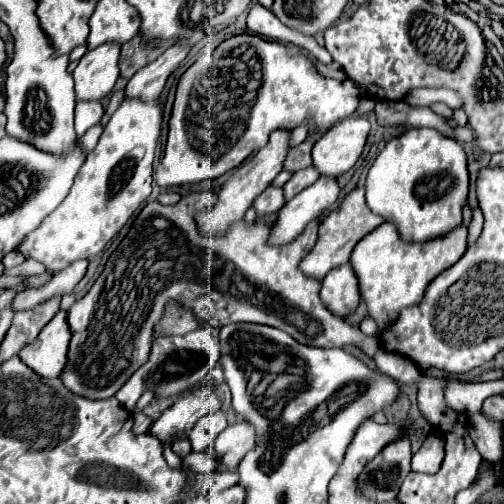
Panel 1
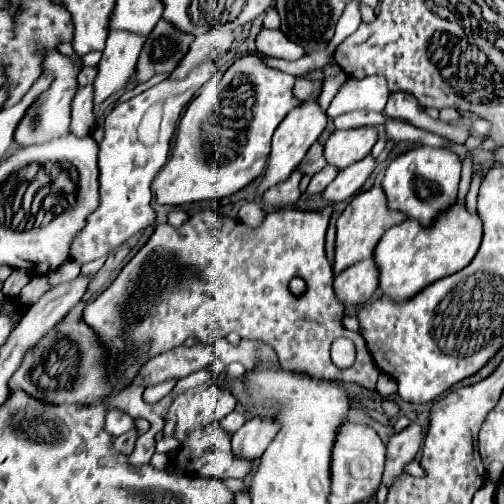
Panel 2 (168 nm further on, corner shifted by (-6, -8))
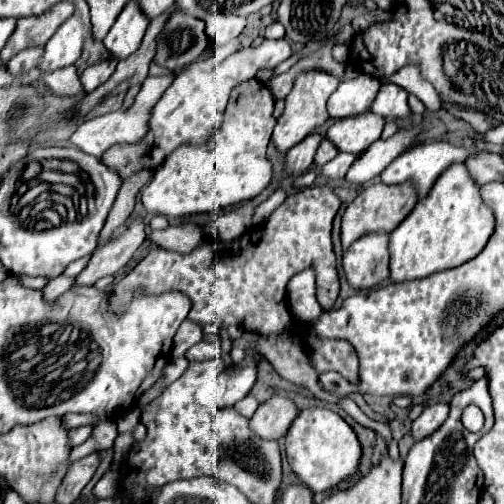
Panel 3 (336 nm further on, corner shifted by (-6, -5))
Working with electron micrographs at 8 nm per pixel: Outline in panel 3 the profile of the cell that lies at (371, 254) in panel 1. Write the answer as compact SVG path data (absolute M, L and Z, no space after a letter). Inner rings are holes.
M452 165L436 181L434 189L416 203L412 213L388 233L390 251L390 281L402 283L410 279L424 279L432 273L458 267L476 257L488 243L494 231L494 215L482 205L478 185L470 181L466 167Z

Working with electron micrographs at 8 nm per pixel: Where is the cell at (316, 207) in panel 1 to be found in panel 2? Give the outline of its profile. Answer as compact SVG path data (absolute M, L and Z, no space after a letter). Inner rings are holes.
M368 154L360 162L350 164L348 168L340 170L340 174L334 178L334 182L324 190L326 202L342 202L354 194L358 194L364 186L364 182L370 178L370 174L376 168L376 158Z

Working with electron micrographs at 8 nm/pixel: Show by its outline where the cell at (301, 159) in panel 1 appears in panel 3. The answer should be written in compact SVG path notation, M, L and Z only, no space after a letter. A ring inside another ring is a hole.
M322 139L318 151L316 151L316 157L314 157L314 167L322 167L326 165L330 159L334 159L338 155L338 149L328 141L328 139Z

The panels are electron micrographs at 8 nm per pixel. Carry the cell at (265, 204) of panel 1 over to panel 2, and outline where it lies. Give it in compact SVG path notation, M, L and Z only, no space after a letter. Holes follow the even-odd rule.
M296 168L292 172L292 176L288 176L288 180L284 180L282 184L278 184L276 188L268 188L264 192L264 202L268 206L274 206L274 208L282 208L282 206L292 206L298 198L300 198L300 190L298 190L298 184L300 184L300 178L302 178L302 172L300 168Z

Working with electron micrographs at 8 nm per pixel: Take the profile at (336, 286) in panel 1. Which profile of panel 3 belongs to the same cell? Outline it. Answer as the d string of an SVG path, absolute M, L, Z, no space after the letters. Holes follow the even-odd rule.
M370 233L344 253L344 275L354 289L372 289L388 279L388 233Z

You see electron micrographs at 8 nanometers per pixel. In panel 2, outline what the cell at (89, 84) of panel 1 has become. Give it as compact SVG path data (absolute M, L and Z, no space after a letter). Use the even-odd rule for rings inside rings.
M110 32L104 48L104 56L98 64L98 76L94 80L94 102L100 104L108 96L126 88L134 76L138 54L146 36L134 32Z

